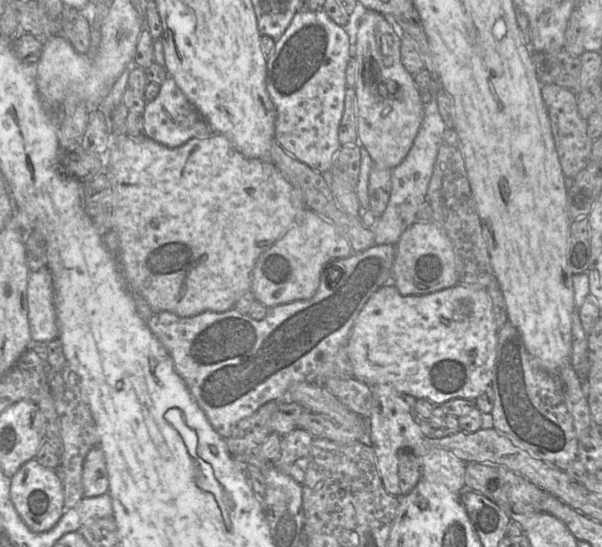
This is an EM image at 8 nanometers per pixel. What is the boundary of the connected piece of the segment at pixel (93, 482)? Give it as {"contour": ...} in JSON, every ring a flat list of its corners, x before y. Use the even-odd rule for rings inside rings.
{"contour":[[93,447,86,455,82,470,83,496,90,498,108,492,109,478,103,450]]}

